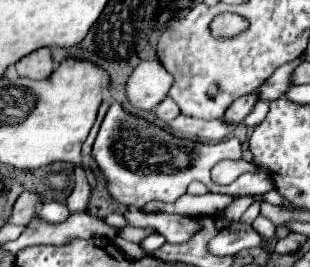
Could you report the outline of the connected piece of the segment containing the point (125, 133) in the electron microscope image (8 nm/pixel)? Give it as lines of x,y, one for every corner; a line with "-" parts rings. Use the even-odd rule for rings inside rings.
114,102
106,112
108,124
100,126
96,136
92,158
100,170
100,176
108,188
108,194
126,206
142,208
146,202
176,202
190,182
200,180
210,192
246,196
246,194
264,194
272,190
272,178
268,174
240,174
230,186
218,186
210,180
210,170
220,160
240,160
242,146
238,138
228,138
220,142
194,142
170,134
168,130
148,122
142,116
130,114
122,108
120,102

